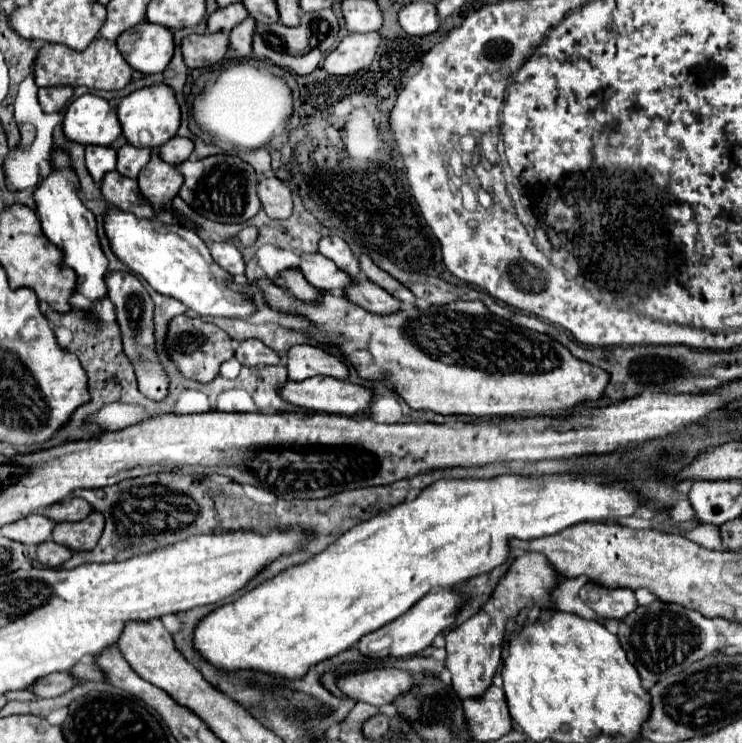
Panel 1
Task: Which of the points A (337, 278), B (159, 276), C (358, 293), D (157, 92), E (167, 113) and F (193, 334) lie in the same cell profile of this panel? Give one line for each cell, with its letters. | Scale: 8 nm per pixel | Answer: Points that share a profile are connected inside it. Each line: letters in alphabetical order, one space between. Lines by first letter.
A
B
C
D E
F

